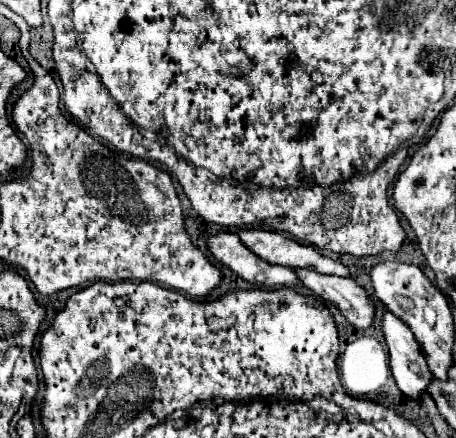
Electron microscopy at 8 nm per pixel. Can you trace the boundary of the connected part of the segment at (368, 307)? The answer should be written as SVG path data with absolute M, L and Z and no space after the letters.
M298 270L298 276L306 288L316 292L322 300L334 304L354 328L366 330L372 326L376 306L370 294L352 278L328 276L316 270Z

